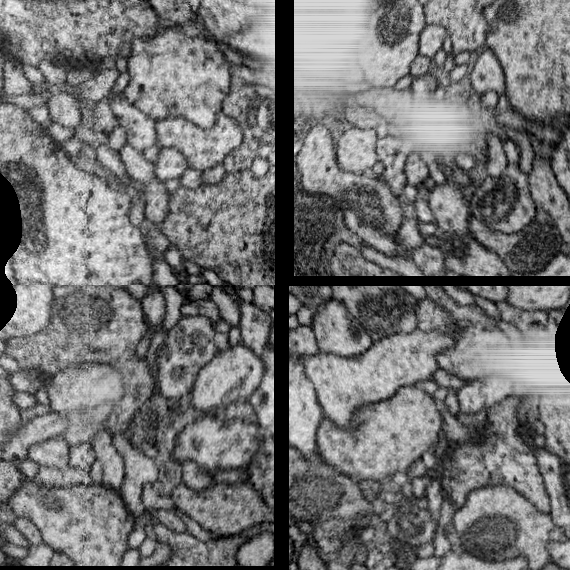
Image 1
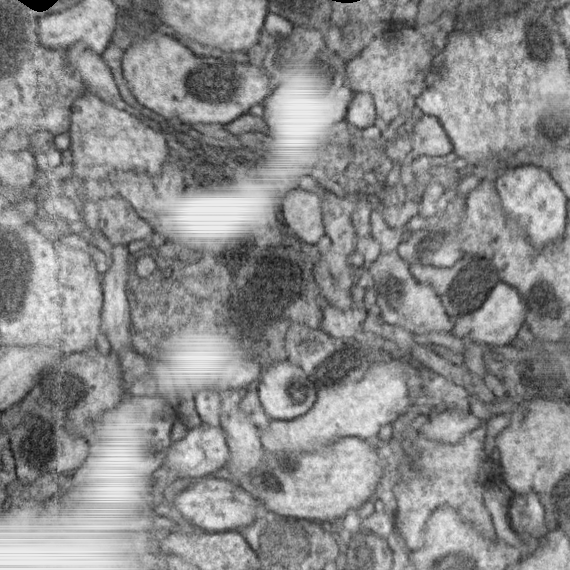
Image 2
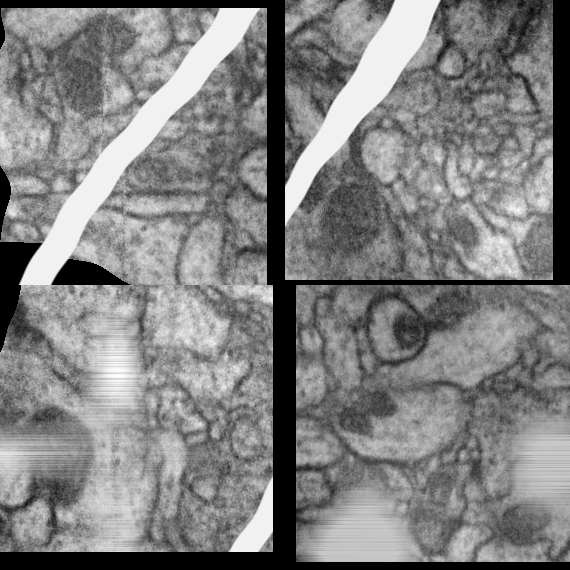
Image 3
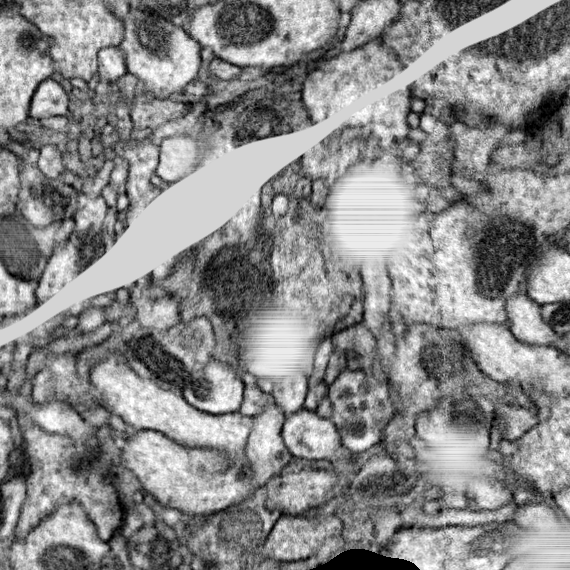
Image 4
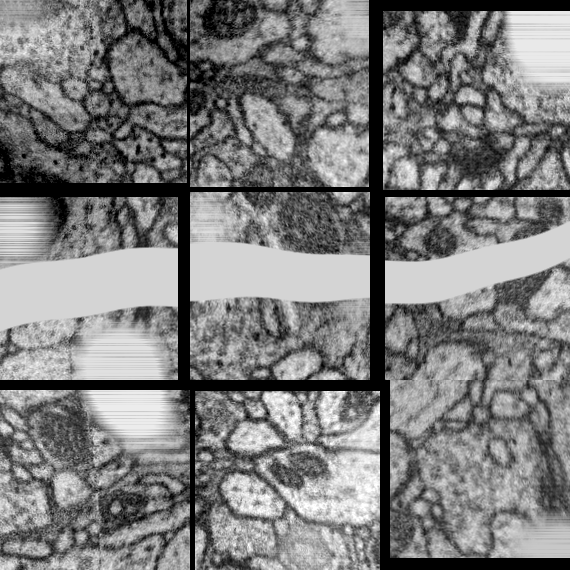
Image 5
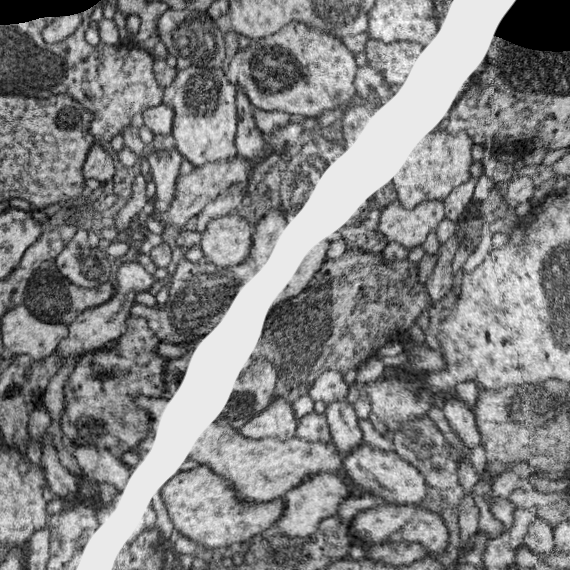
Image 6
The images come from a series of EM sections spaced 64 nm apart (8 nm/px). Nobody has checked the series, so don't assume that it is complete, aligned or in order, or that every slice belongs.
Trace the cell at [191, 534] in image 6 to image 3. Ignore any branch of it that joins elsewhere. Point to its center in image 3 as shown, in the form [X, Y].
[410, 427]

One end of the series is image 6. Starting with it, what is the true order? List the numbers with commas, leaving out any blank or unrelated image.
6, 1, 4, 2, 3, 5

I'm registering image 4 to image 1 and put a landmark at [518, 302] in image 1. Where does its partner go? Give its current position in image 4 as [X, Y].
[26, 306]

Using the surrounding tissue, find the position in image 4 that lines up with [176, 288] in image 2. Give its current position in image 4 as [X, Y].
[316, 257]

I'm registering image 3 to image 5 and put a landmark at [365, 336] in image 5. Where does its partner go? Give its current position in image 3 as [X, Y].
[393, 268]

